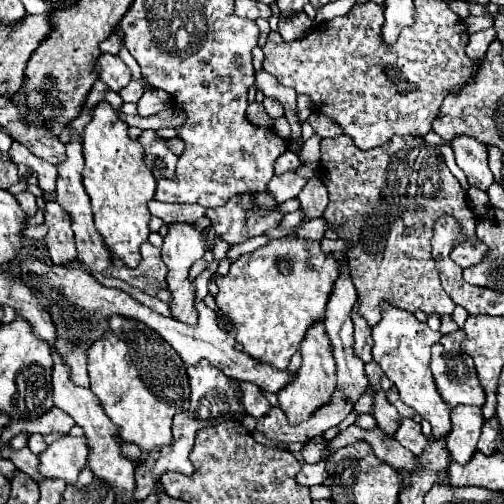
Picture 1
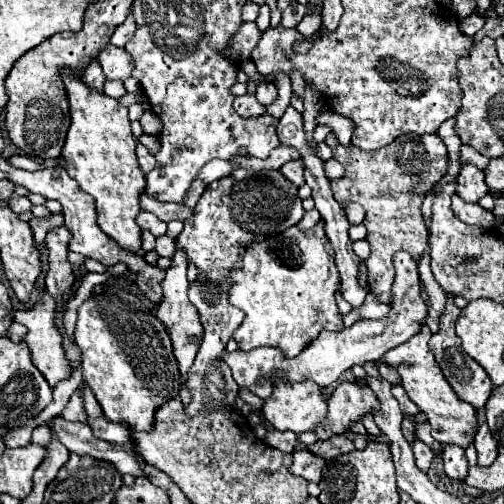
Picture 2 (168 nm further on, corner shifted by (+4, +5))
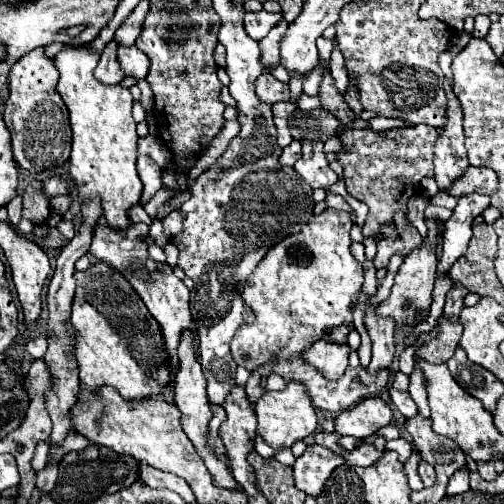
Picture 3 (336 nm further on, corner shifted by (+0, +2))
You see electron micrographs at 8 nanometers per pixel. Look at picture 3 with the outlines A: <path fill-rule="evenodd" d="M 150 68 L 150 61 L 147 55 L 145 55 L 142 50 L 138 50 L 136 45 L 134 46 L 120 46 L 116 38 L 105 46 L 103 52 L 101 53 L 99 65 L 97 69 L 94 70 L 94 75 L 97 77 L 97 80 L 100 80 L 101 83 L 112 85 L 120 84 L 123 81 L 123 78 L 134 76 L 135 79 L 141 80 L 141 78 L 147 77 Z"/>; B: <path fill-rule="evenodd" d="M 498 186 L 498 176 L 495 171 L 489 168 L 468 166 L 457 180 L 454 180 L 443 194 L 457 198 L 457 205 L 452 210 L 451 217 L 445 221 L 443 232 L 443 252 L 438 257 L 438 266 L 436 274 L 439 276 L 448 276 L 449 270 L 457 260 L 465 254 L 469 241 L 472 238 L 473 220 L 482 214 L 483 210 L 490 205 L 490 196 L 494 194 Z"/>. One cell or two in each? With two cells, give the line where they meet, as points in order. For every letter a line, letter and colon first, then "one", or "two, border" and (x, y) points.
A: two, border (119, 44), (117, 60), (126, 75)
B: two, border (489, 197), (483, 193), (471, 192), (461, 195), (457, 199)

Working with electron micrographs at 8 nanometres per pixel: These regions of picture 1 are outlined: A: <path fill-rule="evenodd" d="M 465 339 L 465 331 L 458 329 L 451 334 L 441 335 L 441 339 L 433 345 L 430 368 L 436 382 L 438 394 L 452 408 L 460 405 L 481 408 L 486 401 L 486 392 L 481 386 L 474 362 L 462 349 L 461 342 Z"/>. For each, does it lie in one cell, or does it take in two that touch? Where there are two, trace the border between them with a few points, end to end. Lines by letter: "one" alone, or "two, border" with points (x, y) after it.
A: one

